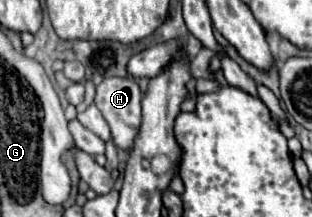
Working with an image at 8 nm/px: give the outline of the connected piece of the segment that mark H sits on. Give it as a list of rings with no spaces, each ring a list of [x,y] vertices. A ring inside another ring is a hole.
[[[109,77],[97,85],[95,105],[103,113],[117,149],[131,153],[141,127],[143,91],[129,77]]]

